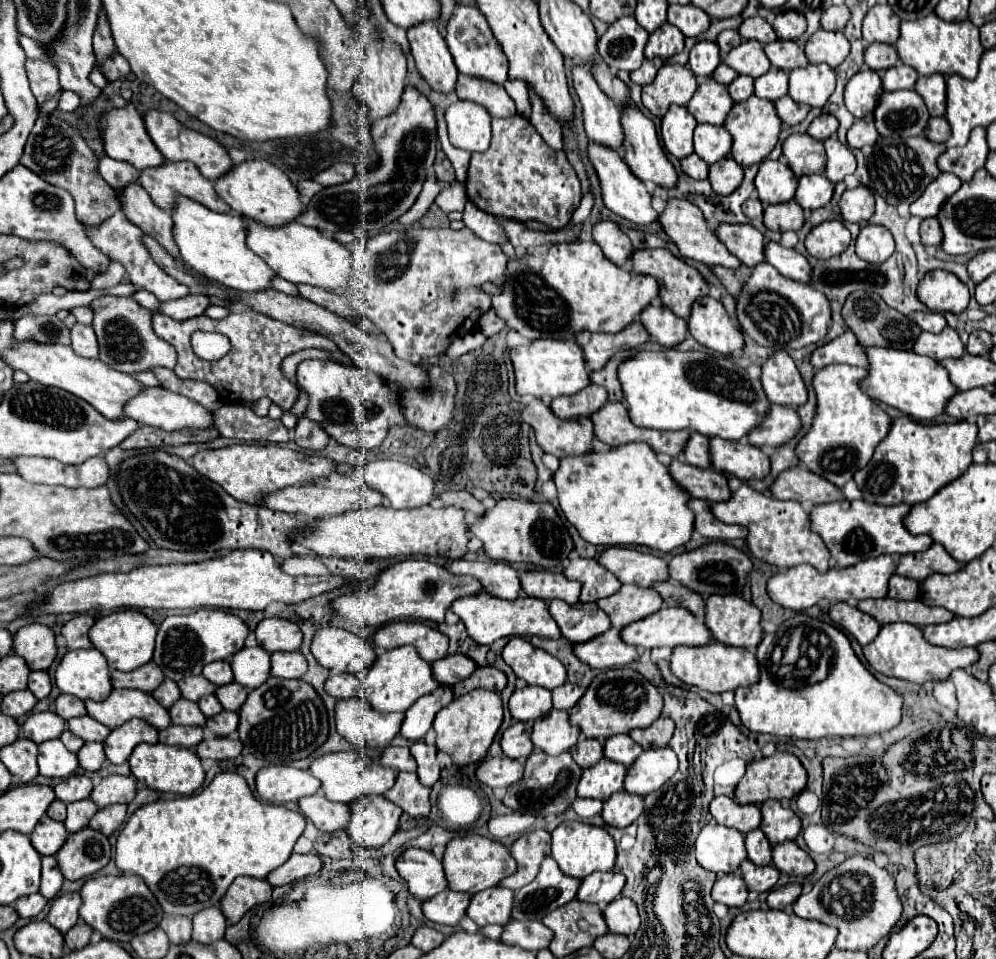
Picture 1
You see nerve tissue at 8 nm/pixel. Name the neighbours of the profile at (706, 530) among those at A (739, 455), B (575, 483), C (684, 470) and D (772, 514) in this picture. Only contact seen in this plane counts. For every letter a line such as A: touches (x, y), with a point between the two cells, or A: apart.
A: apart
B: touches (693, 513)
C: touches (701, 499)
D: touches (727, 522)

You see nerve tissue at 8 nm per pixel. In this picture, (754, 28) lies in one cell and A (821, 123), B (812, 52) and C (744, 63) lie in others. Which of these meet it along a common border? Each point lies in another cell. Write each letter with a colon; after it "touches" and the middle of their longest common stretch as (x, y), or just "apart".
A: apart
B: apart
C: touches (754, 40)

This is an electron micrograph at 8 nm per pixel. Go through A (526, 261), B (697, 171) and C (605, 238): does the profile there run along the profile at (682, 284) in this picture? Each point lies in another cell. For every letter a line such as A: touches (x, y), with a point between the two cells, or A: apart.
A: touches (649, 275)
B: apart
C: touches (629, 258)

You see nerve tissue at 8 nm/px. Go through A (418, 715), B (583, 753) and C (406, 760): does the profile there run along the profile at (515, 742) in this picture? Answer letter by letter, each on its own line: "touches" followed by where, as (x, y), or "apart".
A: apart
B: apart
C: apart

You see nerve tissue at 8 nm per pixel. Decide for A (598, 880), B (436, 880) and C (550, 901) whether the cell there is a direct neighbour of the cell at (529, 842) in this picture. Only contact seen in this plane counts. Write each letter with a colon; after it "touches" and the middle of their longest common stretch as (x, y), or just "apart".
A: apart
B: apart
C: touches (535, 876)

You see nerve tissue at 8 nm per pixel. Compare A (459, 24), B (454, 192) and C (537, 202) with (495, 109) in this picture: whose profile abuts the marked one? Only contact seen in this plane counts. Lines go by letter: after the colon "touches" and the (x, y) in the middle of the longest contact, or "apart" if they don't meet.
A: touches (481, 78)
B: apart
C: touches (504, 117)

